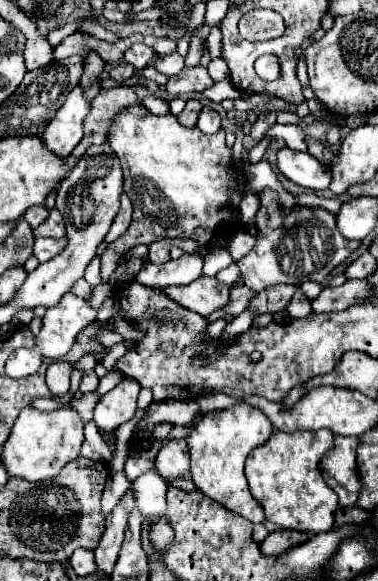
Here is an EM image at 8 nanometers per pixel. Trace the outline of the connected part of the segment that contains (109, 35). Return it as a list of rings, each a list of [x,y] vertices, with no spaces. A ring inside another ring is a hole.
[[[85,22],[79,27],[79,31],[110,43],[117,42],[120,39],[116,34],[105,30],[98,22]]]

